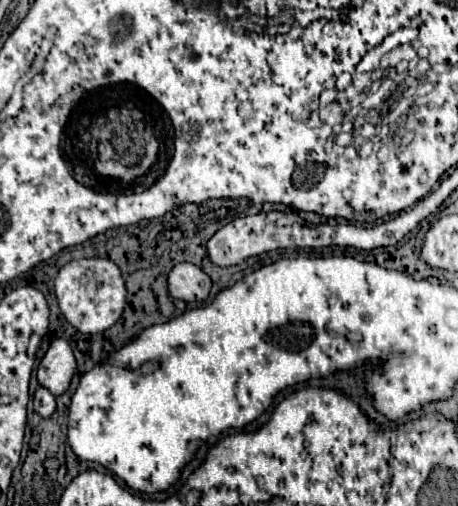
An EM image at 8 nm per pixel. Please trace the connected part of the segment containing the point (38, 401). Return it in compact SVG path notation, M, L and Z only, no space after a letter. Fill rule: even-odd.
M38 388L34 394L34 410L42 416L42 418L50 418L56 410L56 398L50 394L50 390L46 388Z

